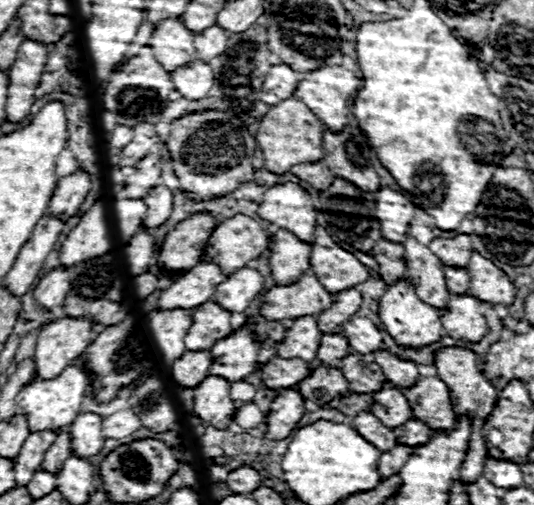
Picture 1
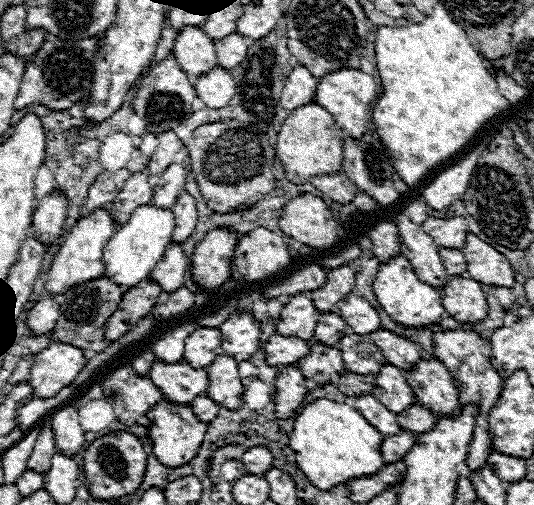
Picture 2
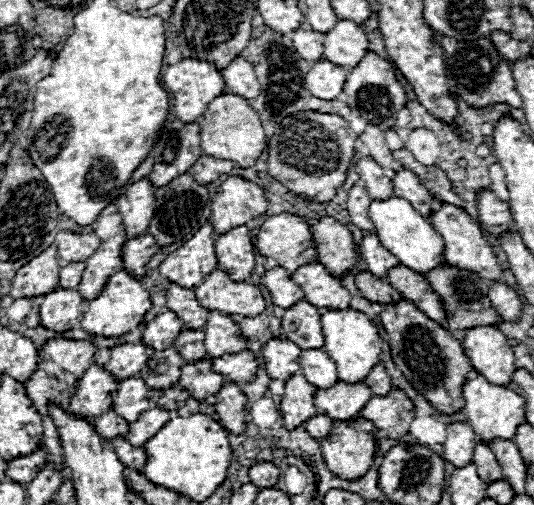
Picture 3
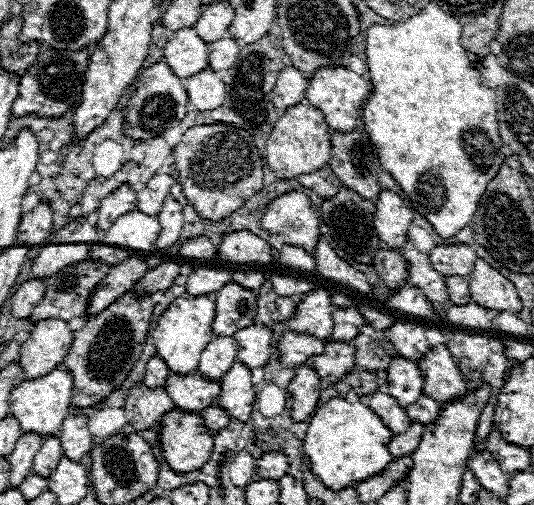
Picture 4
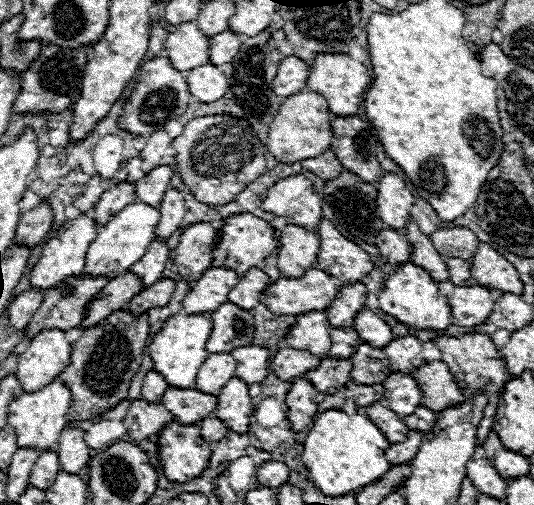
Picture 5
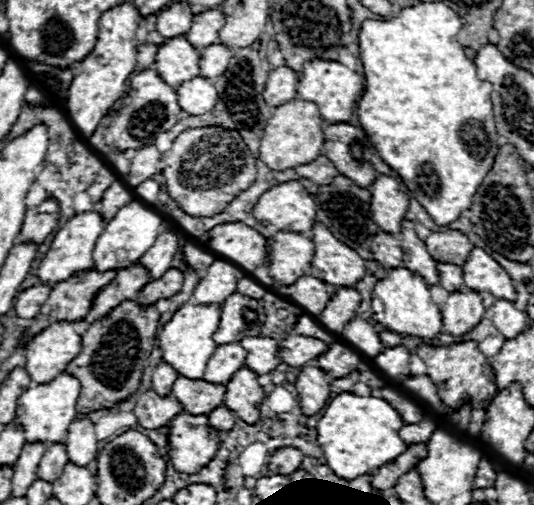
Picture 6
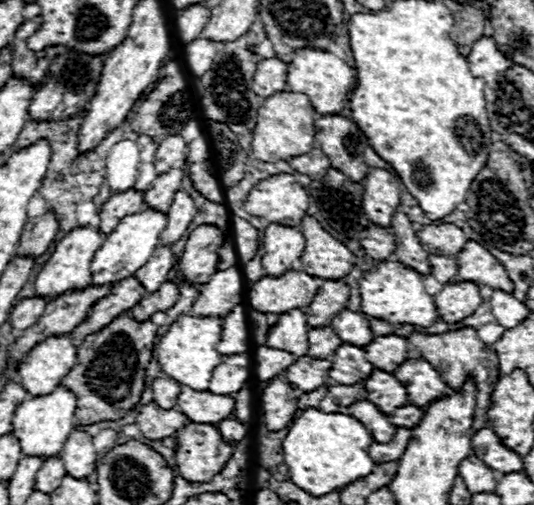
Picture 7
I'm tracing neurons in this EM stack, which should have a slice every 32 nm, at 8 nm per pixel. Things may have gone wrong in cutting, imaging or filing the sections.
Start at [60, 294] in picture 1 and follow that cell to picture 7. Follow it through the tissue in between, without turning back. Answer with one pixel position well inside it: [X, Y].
[24, 316]

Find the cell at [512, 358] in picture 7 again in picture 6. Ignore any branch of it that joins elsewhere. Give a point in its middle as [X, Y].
[518, 361]

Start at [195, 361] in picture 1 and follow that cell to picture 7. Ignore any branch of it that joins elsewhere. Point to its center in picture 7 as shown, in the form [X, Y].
[239, 369]

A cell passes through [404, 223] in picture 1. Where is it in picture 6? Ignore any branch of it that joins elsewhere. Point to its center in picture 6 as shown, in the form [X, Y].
[389, 204]

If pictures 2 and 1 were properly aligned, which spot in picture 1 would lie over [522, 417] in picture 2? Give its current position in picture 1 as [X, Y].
[517, 423]

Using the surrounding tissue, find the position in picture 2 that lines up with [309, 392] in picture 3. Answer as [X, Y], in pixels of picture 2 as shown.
[212, 375]

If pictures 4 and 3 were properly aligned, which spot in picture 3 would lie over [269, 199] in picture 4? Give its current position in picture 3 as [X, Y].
[261, 183]

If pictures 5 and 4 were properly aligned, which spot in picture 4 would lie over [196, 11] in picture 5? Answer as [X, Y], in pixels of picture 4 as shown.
[195, 18]

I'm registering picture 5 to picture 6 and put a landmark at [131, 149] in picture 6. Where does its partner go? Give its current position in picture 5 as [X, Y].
[141, 137]

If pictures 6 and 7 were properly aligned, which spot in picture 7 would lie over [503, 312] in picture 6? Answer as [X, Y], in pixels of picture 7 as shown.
[501, 304]

